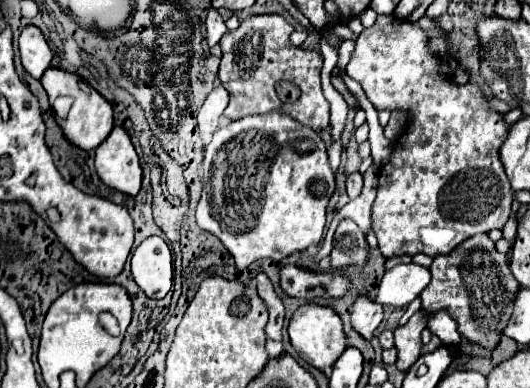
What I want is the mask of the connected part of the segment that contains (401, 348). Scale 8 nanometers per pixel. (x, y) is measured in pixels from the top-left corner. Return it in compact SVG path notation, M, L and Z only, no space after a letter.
M418 311L414 313L406 325L400 325L394 331L396 337L396 349L398 349L398 361L396 367L400 371L410 369L410 365L414 365L414 361L420 357L420 349L422 349L422 341L420 341L420 333L426 329L428 323L428 313L426 311Z

